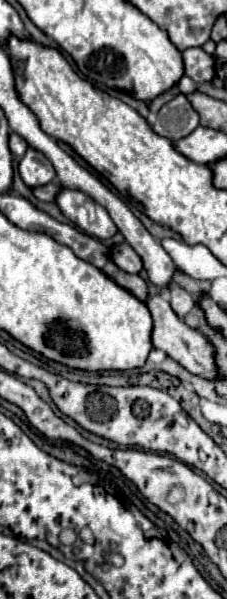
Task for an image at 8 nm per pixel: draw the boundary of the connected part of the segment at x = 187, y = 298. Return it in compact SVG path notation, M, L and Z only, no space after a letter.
M171 285L171 307L179 317L185 317L195 307L195 301L183 287Z

